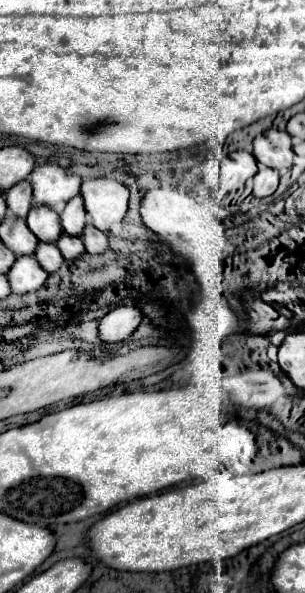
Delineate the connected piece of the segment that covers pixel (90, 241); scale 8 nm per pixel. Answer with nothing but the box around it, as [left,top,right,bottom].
[82,223,108,253]

